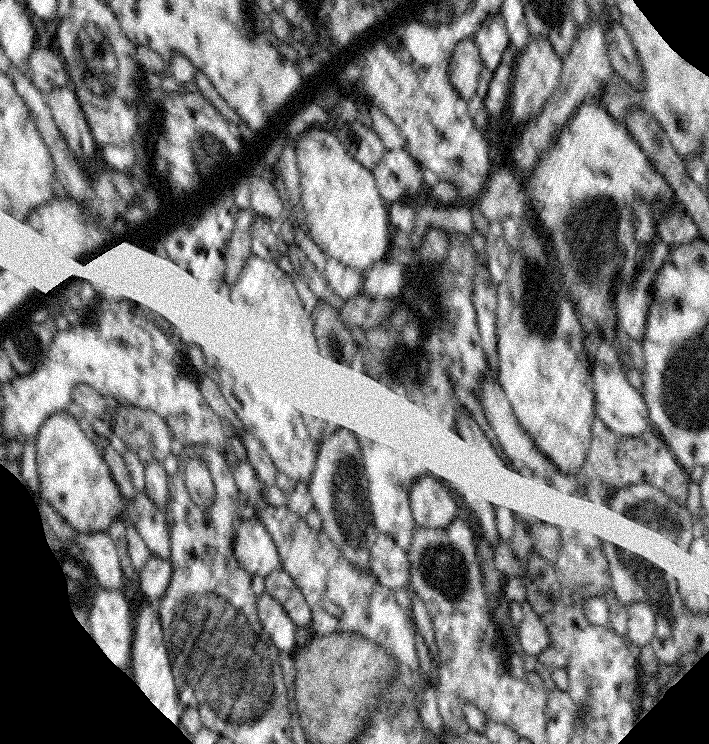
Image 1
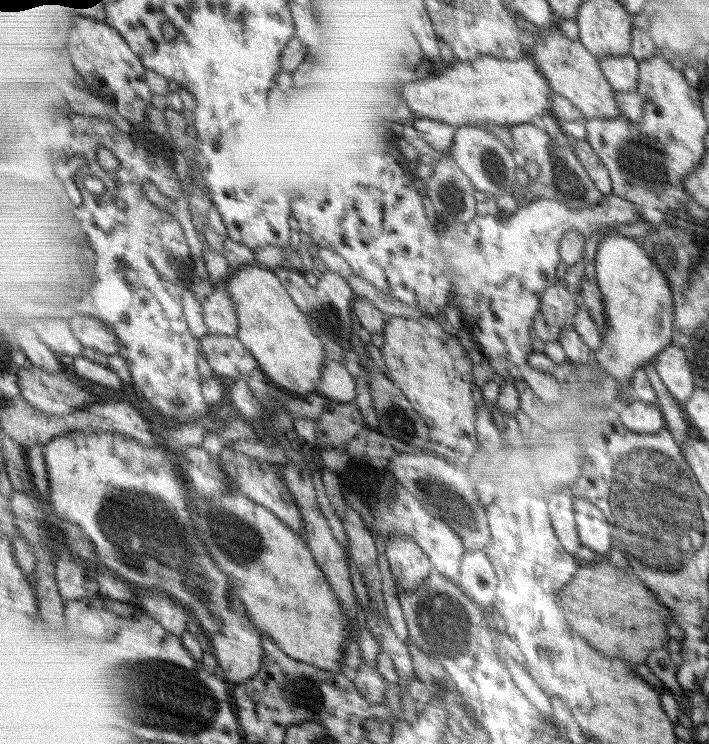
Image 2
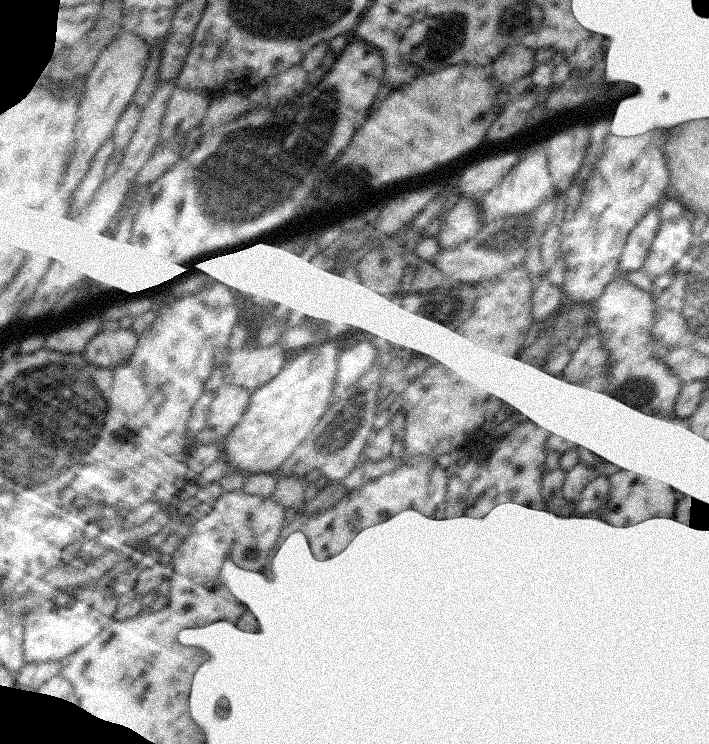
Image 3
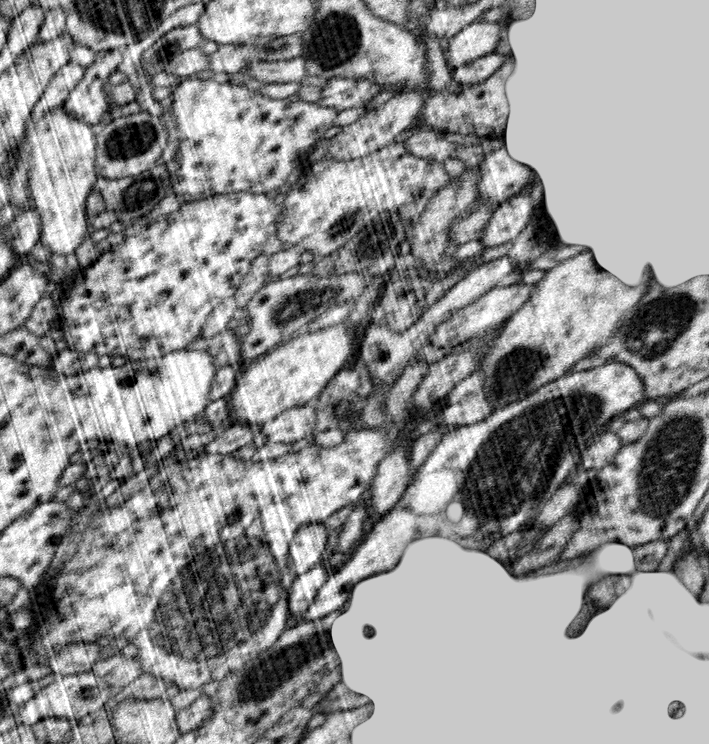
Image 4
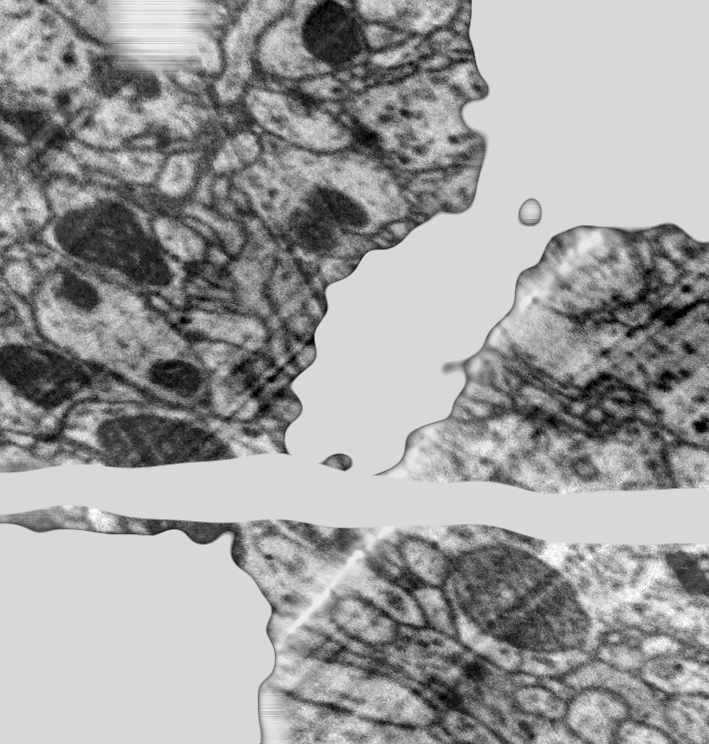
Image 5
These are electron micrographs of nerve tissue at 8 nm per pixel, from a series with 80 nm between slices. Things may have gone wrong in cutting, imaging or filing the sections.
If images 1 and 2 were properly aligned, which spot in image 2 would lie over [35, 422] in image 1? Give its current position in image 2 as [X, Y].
[625, 229]

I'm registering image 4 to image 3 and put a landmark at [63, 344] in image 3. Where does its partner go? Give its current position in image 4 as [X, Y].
[298, 589]

